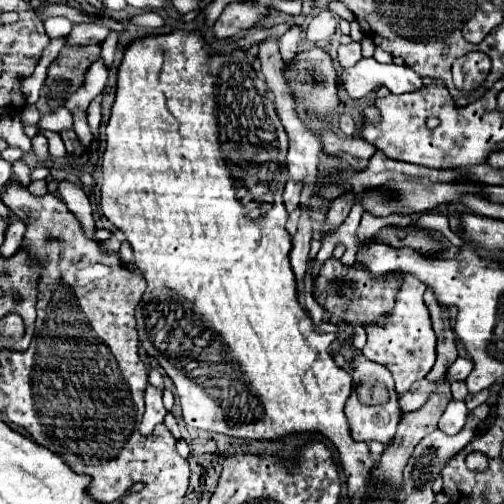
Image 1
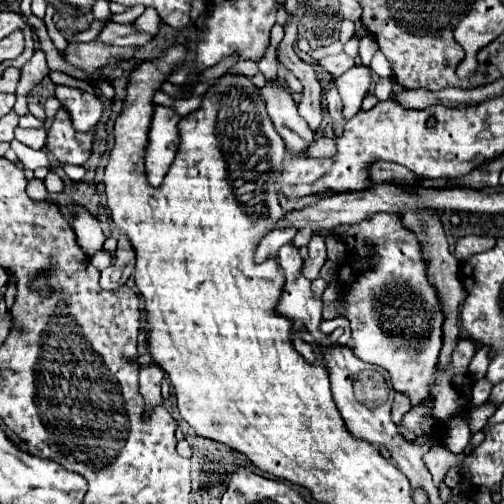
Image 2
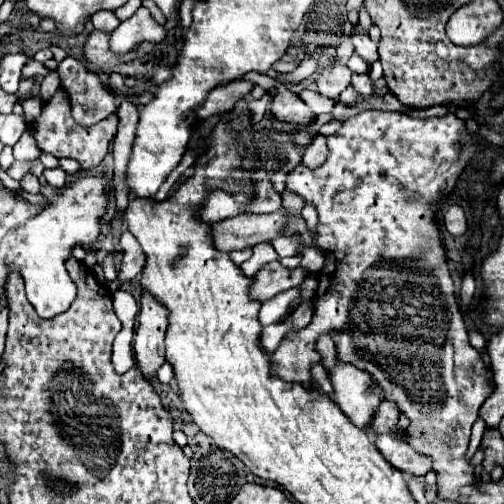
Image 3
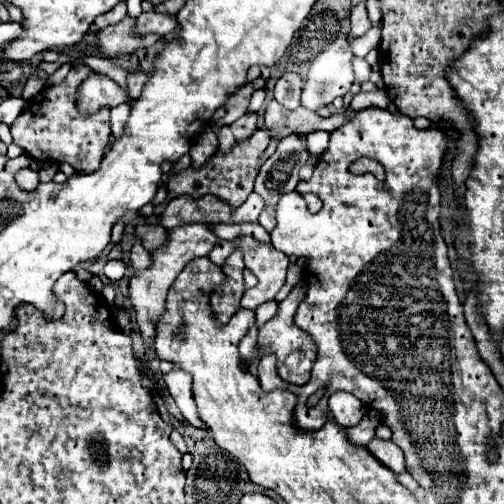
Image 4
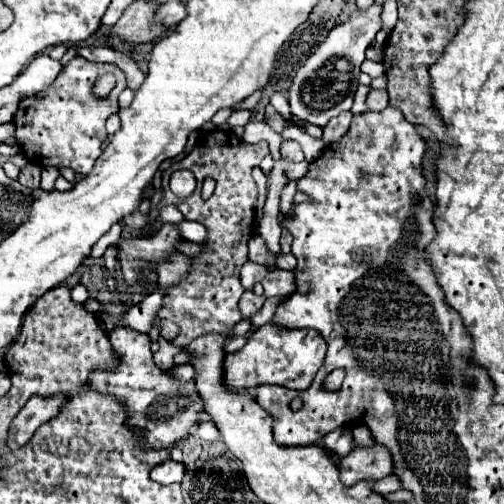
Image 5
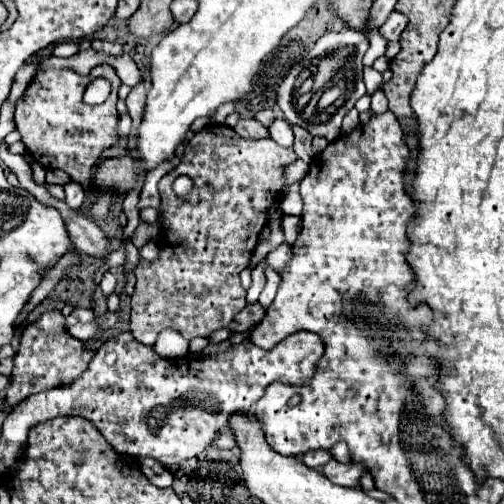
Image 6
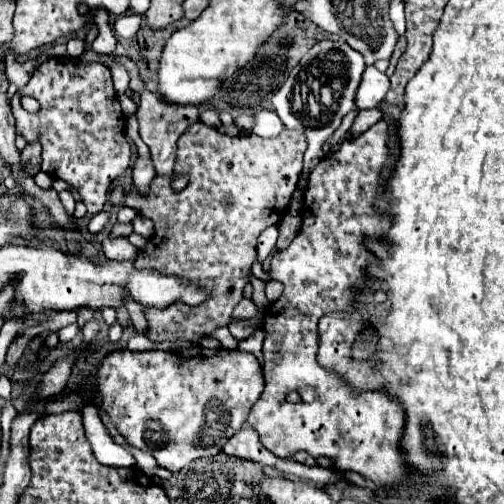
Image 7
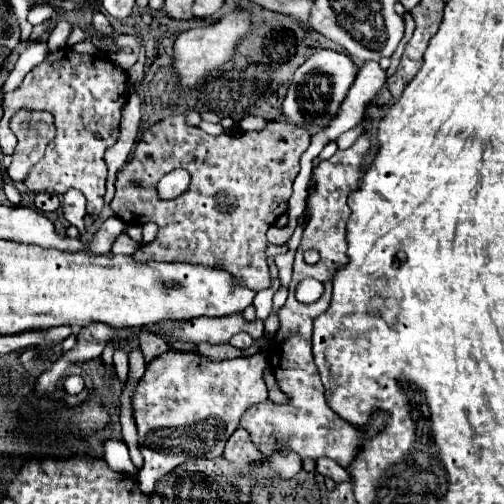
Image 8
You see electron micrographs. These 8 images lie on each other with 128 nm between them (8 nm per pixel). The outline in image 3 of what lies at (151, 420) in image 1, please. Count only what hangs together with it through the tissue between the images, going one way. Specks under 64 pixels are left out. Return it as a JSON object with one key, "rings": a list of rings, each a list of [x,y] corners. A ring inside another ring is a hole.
{"rings":[[[142,294],[142,306],[138,314],[138,328],[134,332],[134,354],[138,370],[150,380],[166,362],[164,358],[164,332],[166,332],[166,308]]]}

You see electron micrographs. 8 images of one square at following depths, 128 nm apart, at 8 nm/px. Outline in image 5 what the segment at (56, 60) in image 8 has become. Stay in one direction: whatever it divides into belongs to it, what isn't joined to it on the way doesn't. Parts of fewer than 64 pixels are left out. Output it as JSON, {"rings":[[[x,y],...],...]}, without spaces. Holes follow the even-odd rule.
{"rings":[[[72,58],[66,68],[58,74],[52,86],[34,94],[24,104],[18,106],[14,114],[16,140],[24,156],[42,168],[48,166],[70,166],[78,174],[88,174],[102,152],[102,144],[108,138],[104,122],[110,114],[118,112],[118,94],[126,88],[124,72],[114,64],[88,62],[86,58]],[[114,74],[116,86],[106,98],[94,94],[94,82],[104,76]],[[56,160],[56,162],[54,162]]]}

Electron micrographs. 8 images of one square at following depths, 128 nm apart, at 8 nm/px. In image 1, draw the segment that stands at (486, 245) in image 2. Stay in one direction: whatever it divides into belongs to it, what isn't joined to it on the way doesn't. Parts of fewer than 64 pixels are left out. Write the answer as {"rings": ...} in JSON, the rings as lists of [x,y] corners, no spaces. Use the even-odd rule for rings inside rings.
{"rings":[[[425,213],[421,214],[416,225],[422,228],[433,229],[441,232],[454,246],[460,246],[462,240],[460,236],[456,236],[454,232],[448,230],[448,217],[441,213]]]}

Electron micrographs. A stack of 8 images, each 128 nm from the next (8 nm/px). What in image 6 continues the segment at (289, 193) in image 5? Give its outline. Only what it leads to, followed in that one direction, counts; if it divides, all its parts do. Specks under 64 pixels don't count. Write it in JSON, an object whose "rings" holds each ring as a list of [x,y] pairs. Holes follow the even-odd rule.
{"rings":[[[283,215],[282,227],[284,231],[285,241],[290,245],[294,244],[301,229],[301,217],[293,215]]]}

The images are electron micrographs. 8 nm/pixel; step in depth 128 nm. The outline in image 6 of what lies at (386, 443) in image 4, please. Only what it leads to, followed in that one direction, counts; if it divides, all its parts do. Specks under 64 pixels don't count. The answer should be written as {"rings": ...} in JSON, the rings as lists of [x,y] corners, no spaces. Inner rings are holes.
{"rings":[[[330,460],[324,464],[322,472],[338,486],[360,486],[360,476],[366,472],[366,466],[360,462],[342,464],[338,460]]]}

